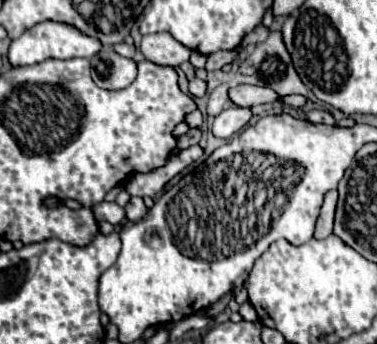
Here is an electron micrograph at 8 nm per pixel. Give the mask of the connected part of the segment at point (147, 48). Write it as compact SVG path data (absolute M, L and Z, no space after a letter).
M166 31L164 33L144 35L140 51L144 53L144 57L148 61L158 63L158 65L168 65L168 67L178 67L180 63L188 61L188 57L192 53L188 47L184 47L182 43L178 43Z

